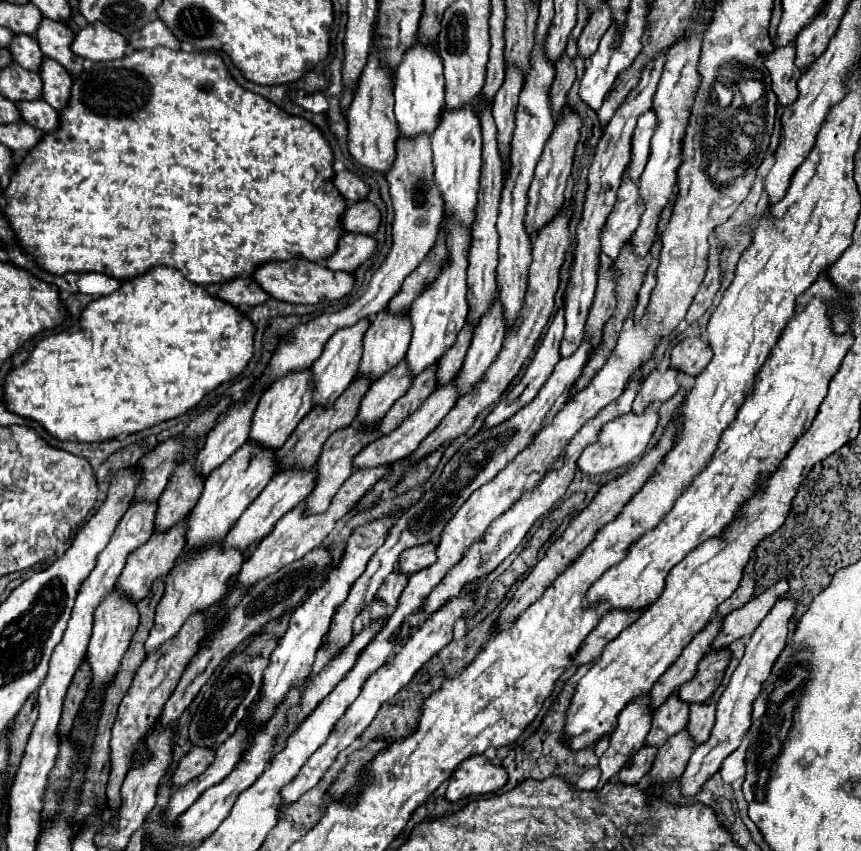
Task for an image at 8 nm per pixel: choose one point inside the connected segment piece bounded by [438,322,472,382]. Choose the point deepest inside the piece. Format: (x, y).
(453, 357)

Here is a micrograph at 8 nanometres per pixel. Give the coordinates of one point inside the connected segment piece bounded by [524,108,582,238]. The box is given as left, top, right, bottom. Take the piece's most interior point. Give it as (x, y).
(546, 195)

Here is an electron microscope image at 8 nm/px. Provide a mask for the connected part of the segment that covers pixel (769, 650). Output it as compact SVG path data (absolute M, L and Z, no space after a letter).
M792 598L778 600L774 604L774 608L768 612L768 616L760 622L756 632L750 636L750 640L746 644L746 652L744 652L740 664L738 664L738 668L734 670L728 688L722 692L722 696L716 704L716 724L712 728L712 734L704 744L694 748L694 752L688 760L688 766L686 766L686 770L680 778L682 796L696 796L702 790L704 782L708 782L708 778L720 770L722 760L740 746L740 740L742 740L744 732L750 728L752 702L760 694L764 680L768 678L776 658L780 656L780 652L784 648L786 634L788 634L788 622L792 618L794 608L796 608L796 602Z

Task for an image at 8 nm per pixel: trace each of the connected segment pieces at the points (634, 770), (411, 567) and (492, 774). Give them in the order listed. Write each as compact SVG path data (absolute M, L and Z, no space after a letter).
M642 746L634 758L618 772L618 782L622 784L640 784L642 778L650 772L652 768L652 762L654 762L654 756L656 756L656 748L650 748L650 746Z
M426 542L424 546L412 546L412 550L404 550L404 554L400 554L398 572L410 576L424 570L432 562L436 562L436 544Z
M478 754L466 758L450 776L446 790L446 800L456 802L464 796L480 796L484 792L500 790L508 780L508 774L502 766L492 764L486 756Z

